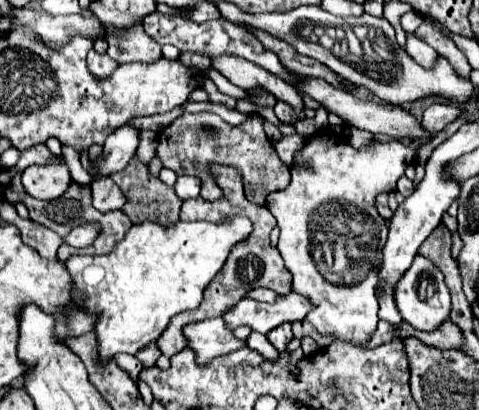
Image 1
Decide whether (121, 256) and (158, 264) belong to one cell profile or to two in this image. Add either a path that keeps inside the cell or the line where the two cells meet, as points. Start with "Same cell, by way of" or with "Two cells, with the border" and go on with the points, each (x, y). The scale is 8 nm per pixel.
Same cell, by way of (138, 259)

